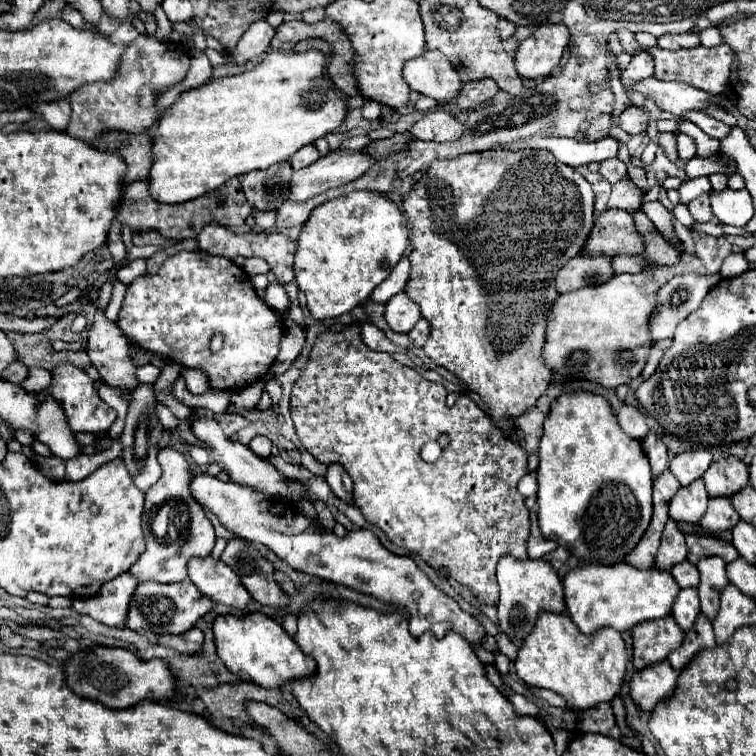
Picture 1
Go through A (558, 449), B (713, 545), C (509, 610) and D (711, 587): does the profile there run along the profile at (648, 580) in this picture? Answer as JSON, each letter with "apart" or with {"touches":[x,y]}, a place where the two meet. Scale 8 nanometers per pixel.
{"A":{"touches":[602,562]},"B":"apart","C":{"touches":[563,592]},"D":"apart"}

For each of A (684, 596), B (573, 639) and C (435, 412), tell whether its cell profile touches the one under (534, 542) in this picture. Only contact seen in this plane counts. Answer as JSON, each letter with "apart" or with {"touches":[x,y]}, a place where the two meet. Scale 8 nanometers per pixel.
{"A":"apart","B":"apart","C":{"touches":[529,533]}}

